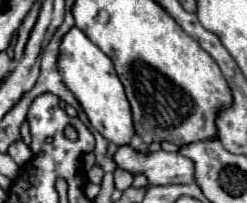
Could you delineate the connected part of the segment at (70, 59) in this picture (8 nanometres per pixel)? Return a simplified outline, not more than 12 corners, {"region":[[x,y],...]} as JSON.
{"region":[[70,28],[58,48],[62,82],[110,142],[134,136],[110,58]]}

